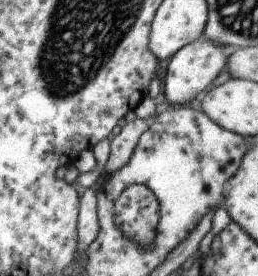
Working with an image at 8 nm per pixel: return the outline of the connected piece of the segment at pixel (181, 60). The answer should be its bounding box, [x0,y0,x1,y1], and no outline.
[164,36,231,105]

